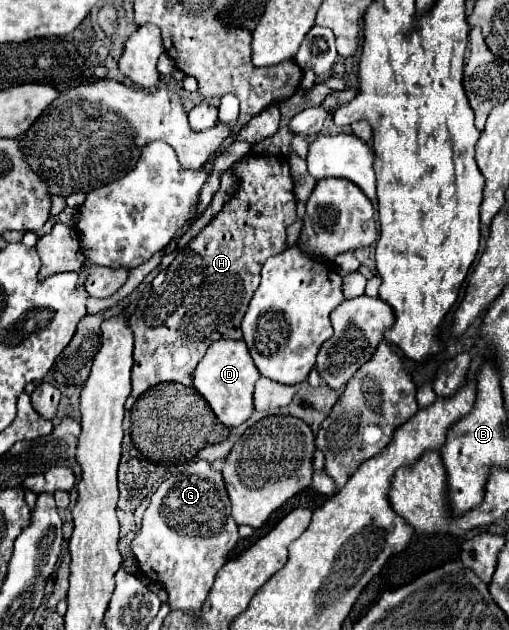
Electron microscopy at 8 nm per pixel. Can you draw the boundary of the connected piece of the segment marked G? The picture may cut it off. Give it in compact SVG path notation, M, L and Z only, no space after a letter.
M194 460L182 472L166 478L152 496L150 506L144 512L142 528L132 540L132 556L138 568L152 580L166 588L170 610L180 610L184 614L200 614L202 604L214 584L216 572L228 562L232 548L238 542L238 526L230 516L230 500L222 482L222 474L212 470L208 462Z

